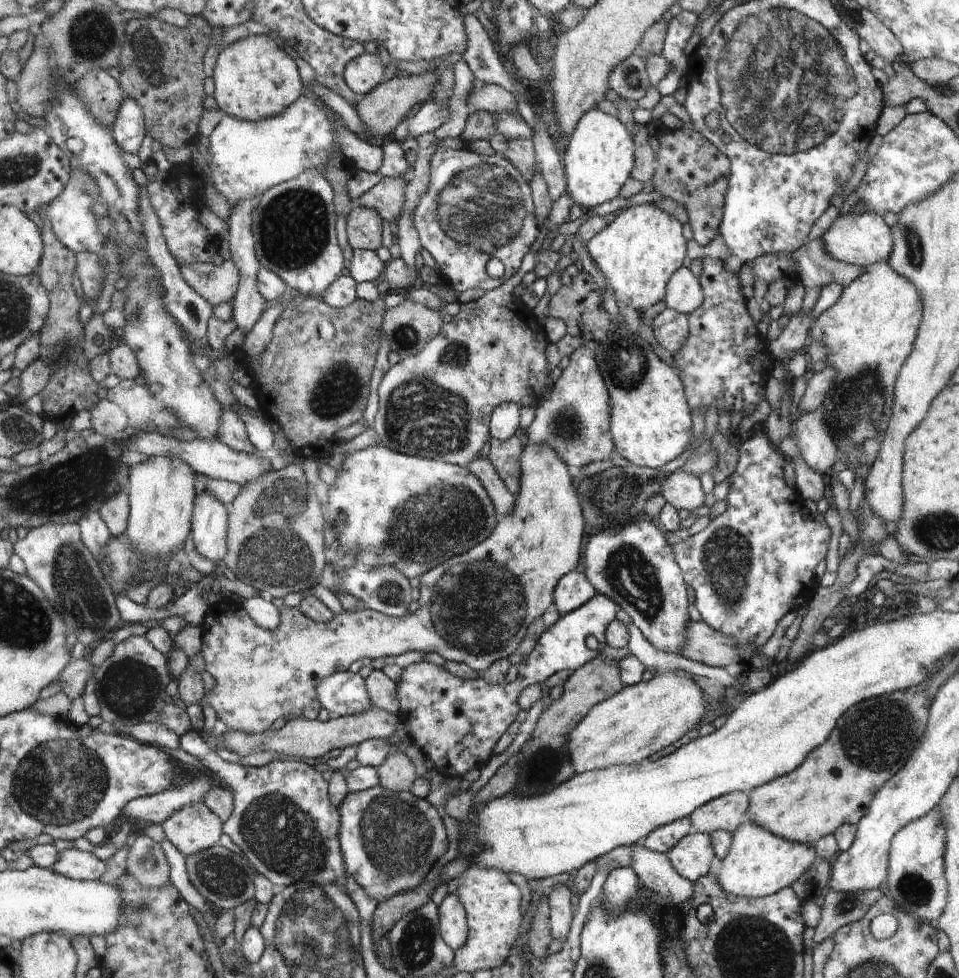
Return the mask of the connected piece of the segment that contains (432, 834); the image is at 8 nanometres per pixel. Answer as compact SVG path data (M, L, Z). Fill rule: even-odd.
M379 785L360 792L349 792L339 806L342 814L341 848L346 872L366 892L366 896L378 904L414 890L420 882L426 880L427 874L449 848L442 811L426 799L416 798L410 791L393 792Z

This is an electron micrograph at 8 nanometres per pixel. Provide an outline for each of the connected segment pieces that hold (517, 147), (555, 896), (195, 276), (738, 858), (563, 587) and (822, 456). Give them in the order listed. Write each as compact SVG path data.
M497 133L490 138L489 142L496 155L508 160L527 181L532 180L537 165L530 138L504 138L502 134Z
M565 885L556 886L548 891L548 908L550 908L550 928L553 939L564 943L568 939L568 930L572 923L572 894Z
M229 255L221 265L182 262L179 266L190 286L214 308L222 303L233 302L238 295L238 266Z
M745 821L732 833L728 854L716 874L721 889L742 898L766 898L799 881L816 860L814 847L786 840L754 822Z
M574 570L569 575L562 576L561 583L556 588L553 607L561 616L566 615L580 608L596 594L596 588L588 582L587 574Z
M819 410L799 413L792 437L808 468L820 475L837 470L838 448Z

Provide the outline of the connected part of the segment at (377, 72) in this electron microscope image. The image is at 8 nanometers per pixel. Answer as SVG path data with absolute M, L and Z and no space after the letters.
M364 52L354 60L350 60L350 64L346 64L344 81L359 98L378 86L384 72L384 68L380 68L380 58L378 58L381 54Z

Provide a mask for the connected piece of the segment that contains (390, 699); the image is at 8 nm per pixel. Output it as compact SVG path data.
M373 670L365 679L365 688L373 707L392 714L395 719L399 718L398 684L392 682L385 670Z

